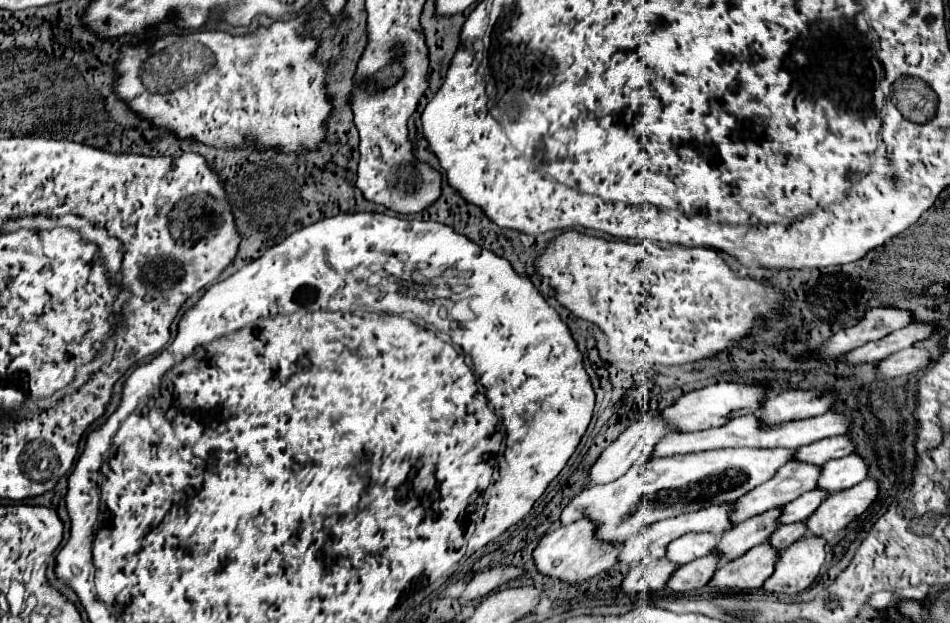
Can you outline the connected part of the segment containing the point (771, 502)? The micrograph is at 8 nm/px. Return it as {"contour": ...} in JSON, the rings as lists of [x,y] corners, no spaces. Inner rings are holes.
{"contour":[[[789,461],[787,465],[783,465],[769,481],[765,481],[763,485],[751,489],[747,495],[743,495],[743,499],[737,499],[733,503],[733,511],[729,515],[731,525],[739,525],[745,519],[751,519],[755,515],[761,515],[763,511],[775,509],[775,507],[783,507],[791,501],[795,501],[799,495],[815,489],[817,485],[817,477],[819,477],[819,467],[817,465],[809,465],[809,463],[799,463],[799,461]]]}

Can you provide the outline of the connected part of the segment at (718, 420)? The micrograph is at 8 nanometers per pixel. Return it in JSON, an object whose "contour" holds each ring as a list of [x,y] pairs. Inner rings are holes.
{"contour":[[[715,383],[715,385],[703,387],[699,391],[685,393],[671,407],[661,411],[659,419],[667,419],[667,423],[671,423],[671,427],[679,427],[679,433],[703,431],[703,429],[711,429],[711,427],[721,427],[735,417],[755,413],[761,407],[761,399],[763,399],[761,387],[739,385],[739,383]]]}

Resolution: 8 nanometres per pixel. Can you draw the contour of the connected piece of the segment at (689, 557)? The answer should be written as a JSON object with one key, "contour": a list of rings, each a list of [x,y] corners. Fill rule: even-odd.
{"contour":[[[685,533],[667,545],[667,559],[677,567],[681,567],[703,555],[709,555],[715,549],[715,545],[717,545],[715,535]]]}

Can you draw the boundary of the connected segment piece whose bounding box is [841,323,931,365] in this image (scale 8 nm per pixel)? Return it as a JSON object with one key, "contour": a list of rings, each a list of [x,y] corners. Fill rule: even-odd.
{"contour":[[[911,323],[899,331],[893,331],[891,335],[885,335],[879,341],[871,341],[855,351],[849,351],[841,357],[841,363],[845,365],[861,365],[861,363],[877,363],[901,349],[911,347],[915,341],[927,339],[931,335],[931,327],[925,323]]]}

